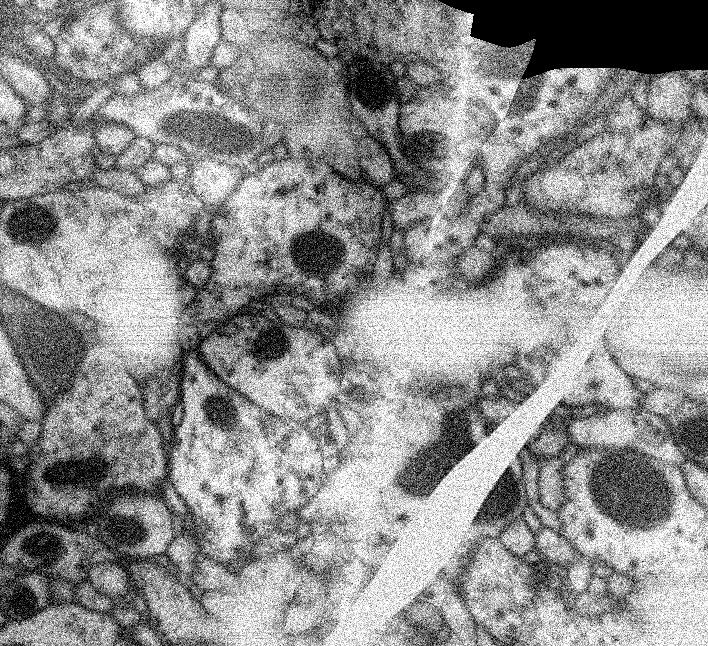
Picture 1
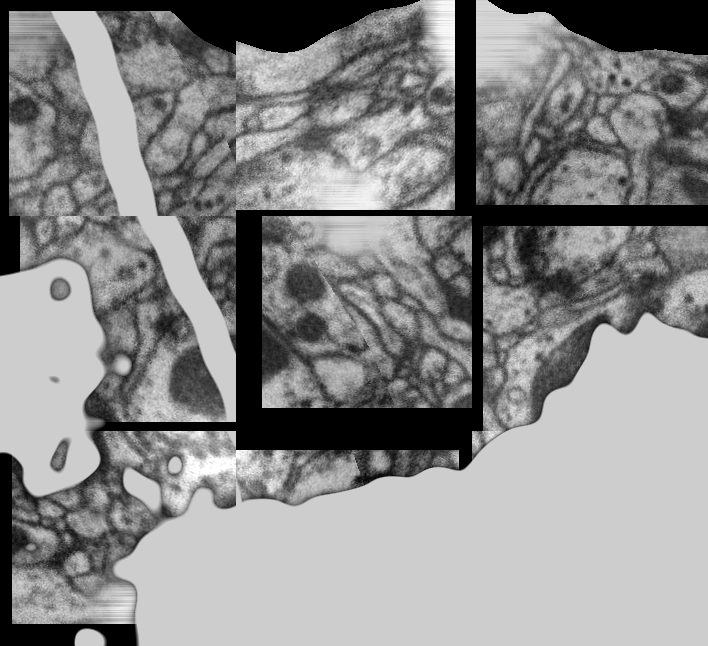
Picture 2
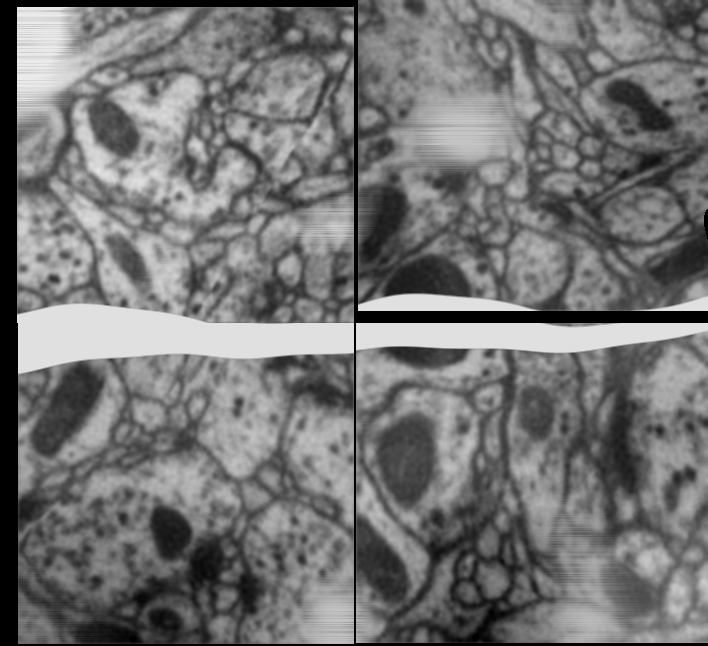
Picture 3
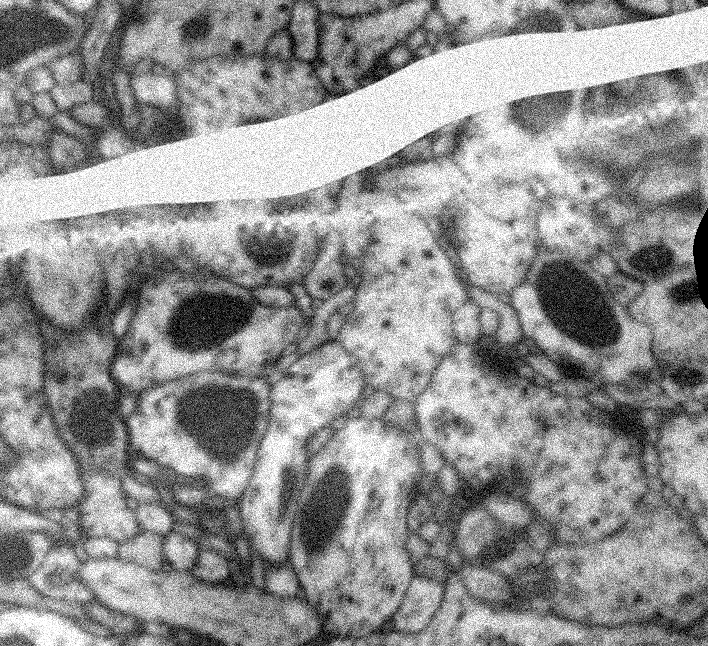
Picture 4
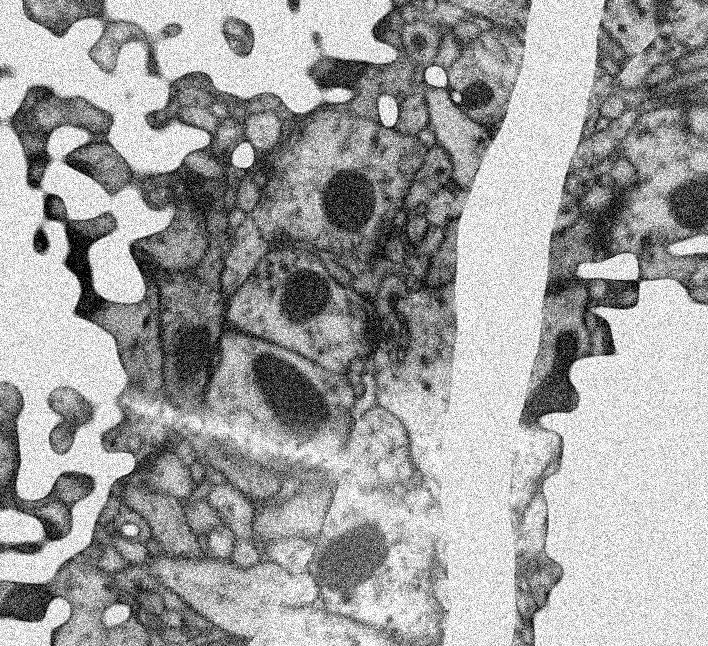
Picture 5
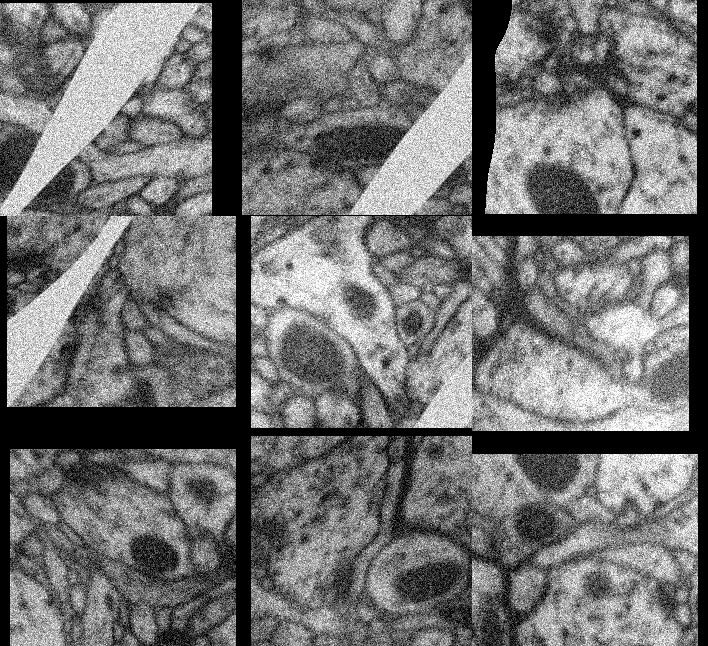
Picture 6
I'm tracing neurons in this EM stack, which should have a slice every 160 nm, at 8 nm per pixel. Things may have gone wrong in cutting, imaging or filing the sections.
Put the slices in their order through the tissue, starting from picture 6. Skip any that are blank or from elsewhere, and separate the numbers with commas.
6, 1, 5, 4, 3, 2

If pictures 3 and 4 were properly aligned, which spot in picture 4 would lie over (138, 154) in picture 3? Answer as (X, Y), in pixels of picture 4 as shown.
(521, 113)

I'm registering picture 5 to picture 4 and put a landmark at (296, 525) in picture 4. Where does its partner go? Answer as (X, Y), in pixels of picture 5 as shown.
(321, 551)

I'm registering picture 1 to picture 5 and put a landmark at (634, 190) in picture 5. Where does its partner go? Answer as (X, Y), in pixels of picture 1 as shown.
(518, 252)

